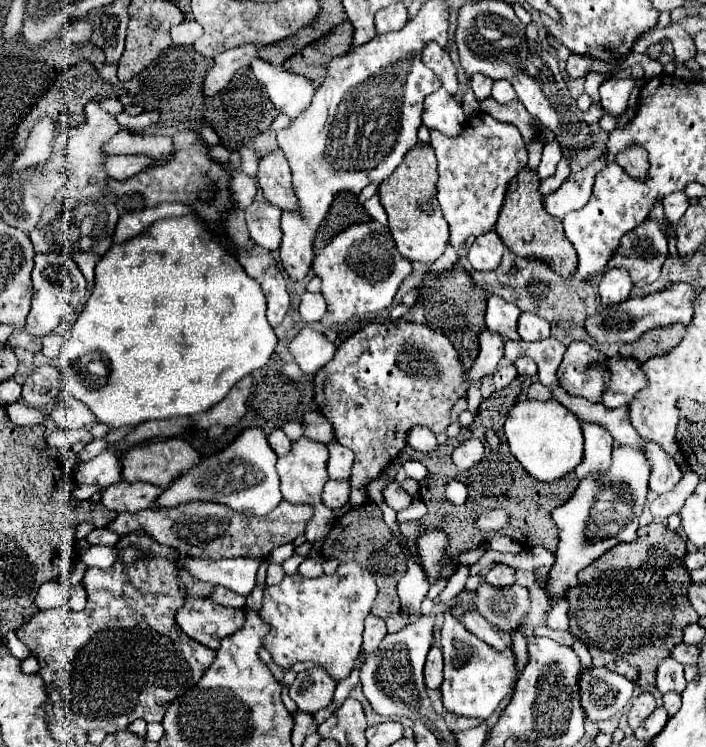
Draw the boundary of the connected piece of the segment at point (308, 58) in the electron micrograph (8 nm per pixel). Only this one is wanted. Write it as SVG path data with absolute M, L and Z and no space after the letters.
M342 22L326 36L302 48L300 54L294 54L284 62L284 70L302 74L310 78L316 86L320 86L326 78L326 68L332 58L346 54L352 48L352 24Z

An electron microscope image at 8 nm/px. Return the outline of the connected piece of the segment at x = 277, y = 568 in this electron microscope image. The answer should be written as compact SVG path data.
M270 564L266 584L278 584L278 582L282 582L284 576L286 576L286 572L284 572L284 568L280 564Z

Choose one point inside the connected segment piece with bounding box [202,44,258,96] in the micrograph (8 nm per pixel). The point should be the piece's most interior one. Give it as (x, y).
(220, 75)

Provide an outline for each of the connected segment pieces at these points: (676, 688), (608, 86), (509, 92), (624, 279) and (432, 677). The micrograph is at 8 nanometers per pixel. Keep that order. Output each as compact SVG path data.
M664 658L662 664L658 666L656 686L660 688L662 694L666 694L666 692L682 692L686 688L684 666L680 662L672 660L672 658Z
M606 80L600 86L600 104L612 116L622 116L634 88L642 88L642 80Z
M494 82L492 86L491 96L500 104L508 104L510 100L516 98L516 92L512 90L510 82Z
M610 268L604 278L598 284L598 294L602 298L602 304L618 304L624 302L630 296L632 280L628 270L624 268Z
M430 648L426 666L424 666L424 680L428 688L438 688L442 684L442 650L440 648Z

